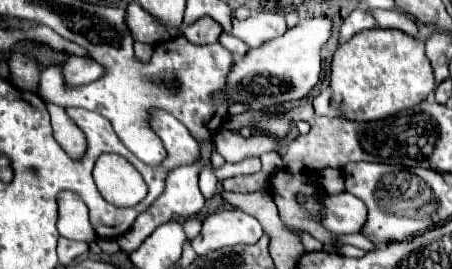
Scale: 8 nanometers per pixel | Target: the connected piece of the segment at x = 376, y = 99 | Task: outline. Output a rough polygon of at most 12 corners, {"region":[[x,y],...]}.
{"region":[[367,29],[331,61],[337,115],[377,121],[435,89],[425,43]]}

